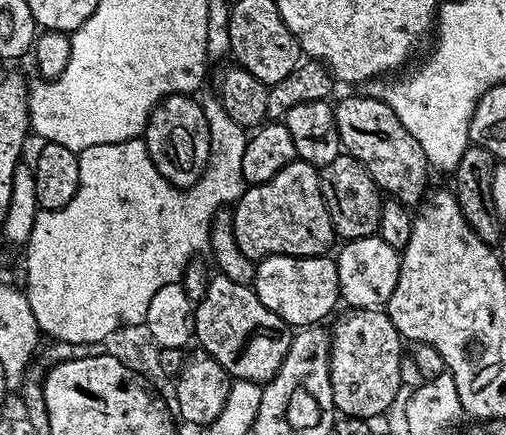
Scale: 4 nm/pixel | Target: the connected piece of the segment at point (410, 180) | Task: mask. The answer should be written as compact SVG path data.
M369 95L346 97L334 105L334 118L342 149L366 167L383 194L407 207L417 206L427 196L428 166L424 151L412 139L408 127L396 119L396 111L388 103Z

